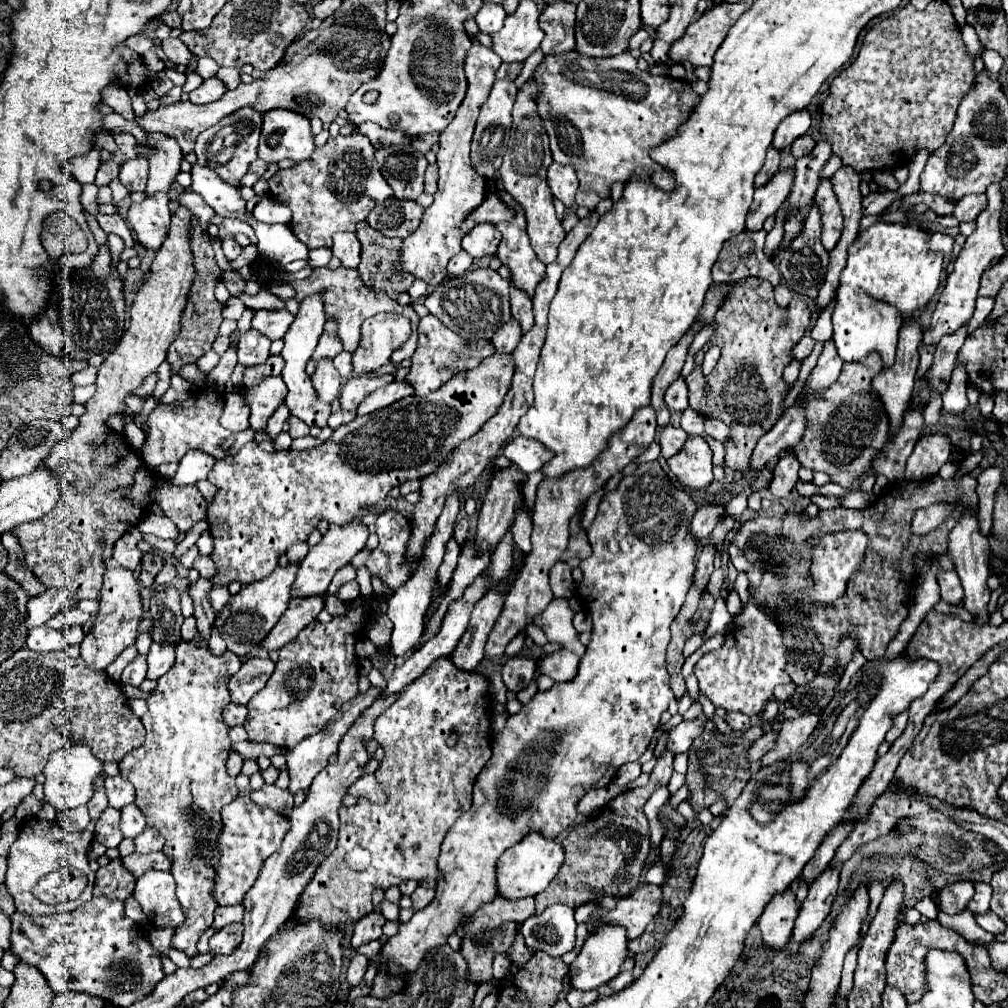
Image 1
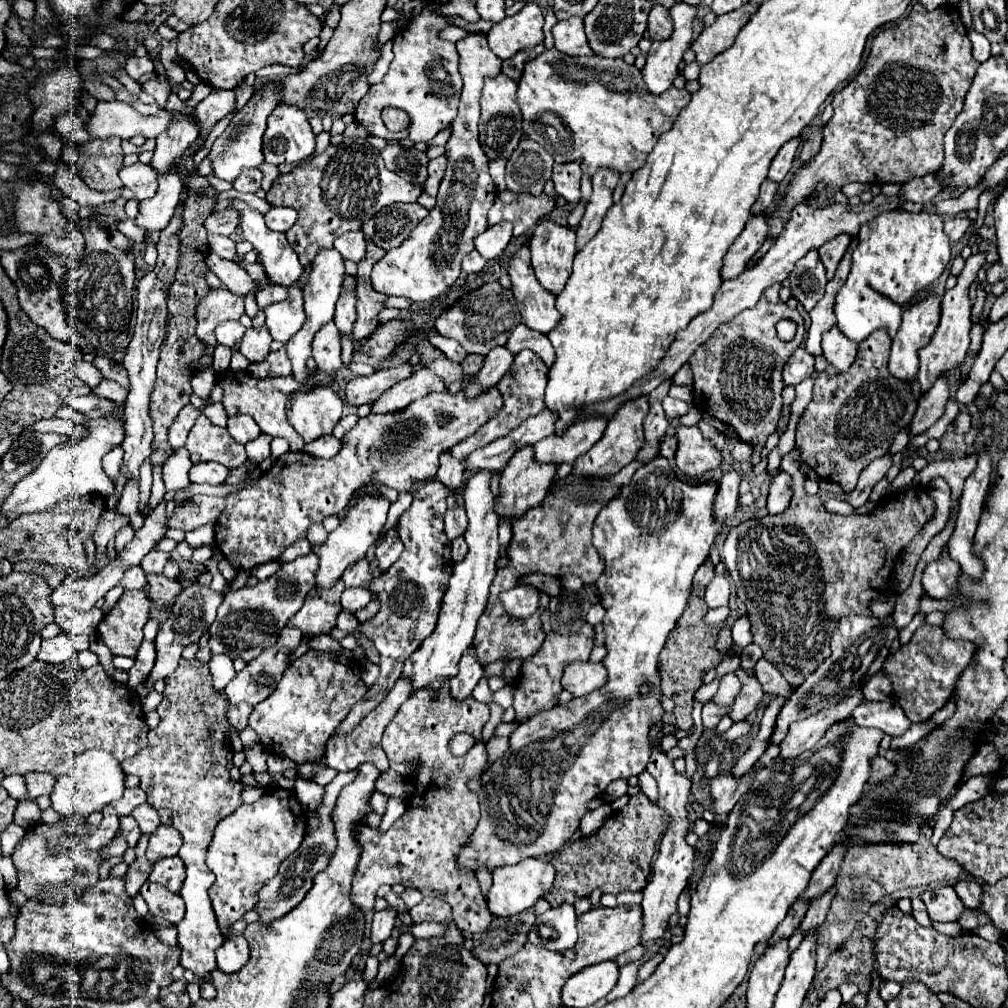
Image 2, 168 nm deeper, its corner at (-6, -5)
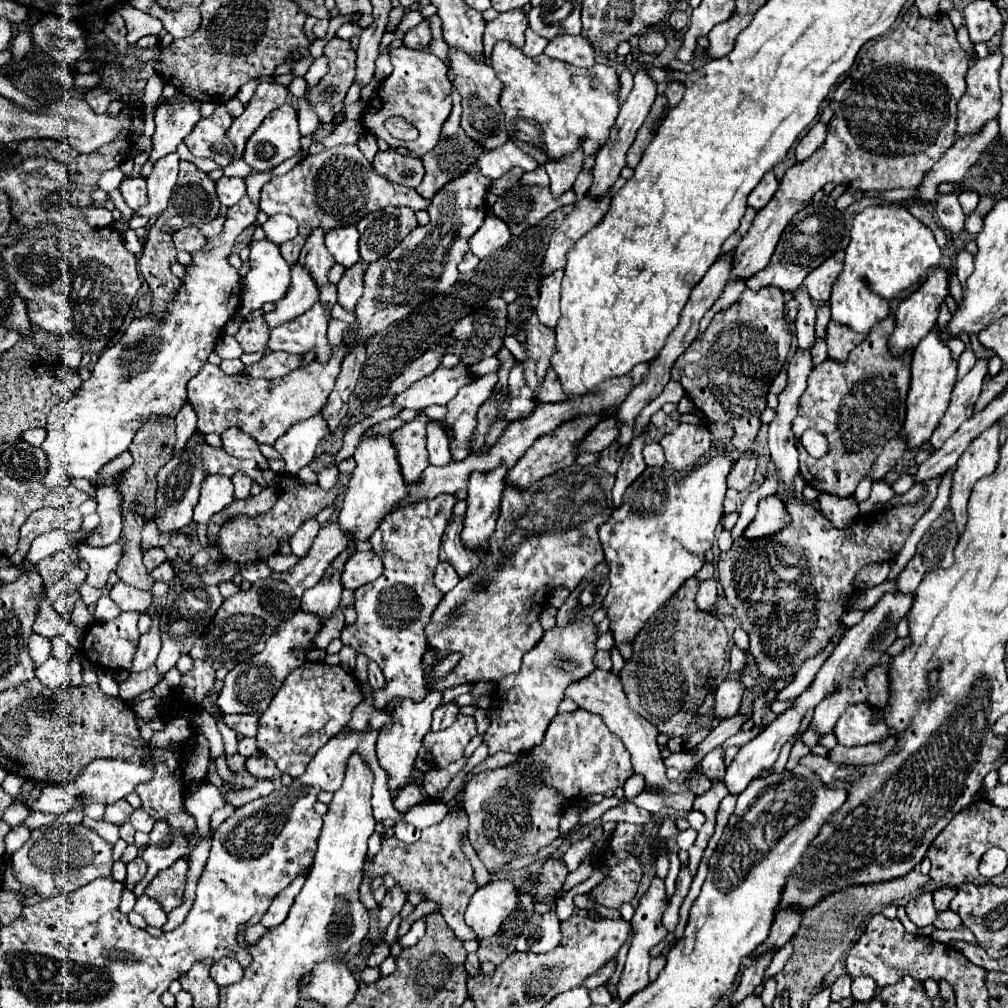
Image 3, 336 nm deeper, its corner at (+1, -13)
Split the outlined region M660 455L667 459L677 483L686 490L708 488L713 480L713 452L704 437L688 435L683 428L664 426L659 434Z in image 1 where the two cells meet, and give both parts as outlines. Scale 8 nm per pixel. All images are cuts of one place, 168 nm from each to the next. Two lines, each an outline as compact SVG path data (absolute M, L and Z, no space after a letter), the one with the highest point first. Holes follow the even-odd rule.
M672 425L664 426L658 439L659 447L661 447L660 455L666 459L671 458L685 445L686 438L688 434L683 428L676 428Z
M688 435L685 445L677 454L667 459L677 483L686 490L708 488L713 480L713 452L704 437Z

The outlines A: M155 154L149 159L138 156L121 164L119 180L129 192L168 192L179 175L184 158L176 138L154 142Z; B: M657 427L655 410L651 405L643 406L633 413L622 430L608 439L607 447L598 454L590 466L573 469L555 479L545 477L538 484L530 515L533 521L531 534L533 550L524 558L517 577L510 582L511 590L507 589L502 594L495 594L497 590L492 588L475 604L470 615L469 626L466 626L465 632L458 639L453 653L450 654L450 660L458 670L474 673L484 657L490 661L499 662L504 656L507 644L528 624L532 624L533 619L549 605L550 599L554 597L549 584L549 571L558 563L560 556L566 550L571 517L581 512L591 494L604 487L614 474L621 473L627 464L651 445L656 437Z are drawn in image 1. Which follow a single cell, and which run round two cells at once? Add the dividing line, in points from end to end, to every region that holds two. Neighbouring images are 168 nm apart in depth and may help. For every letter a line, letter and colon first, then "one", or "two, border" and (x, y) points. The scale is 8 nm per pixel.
A: two, border (148, 159), (147, 175), (146, 191)
B: two, border (506, 591), (502, 608), (484, 644), (483, 653), (485, 656)

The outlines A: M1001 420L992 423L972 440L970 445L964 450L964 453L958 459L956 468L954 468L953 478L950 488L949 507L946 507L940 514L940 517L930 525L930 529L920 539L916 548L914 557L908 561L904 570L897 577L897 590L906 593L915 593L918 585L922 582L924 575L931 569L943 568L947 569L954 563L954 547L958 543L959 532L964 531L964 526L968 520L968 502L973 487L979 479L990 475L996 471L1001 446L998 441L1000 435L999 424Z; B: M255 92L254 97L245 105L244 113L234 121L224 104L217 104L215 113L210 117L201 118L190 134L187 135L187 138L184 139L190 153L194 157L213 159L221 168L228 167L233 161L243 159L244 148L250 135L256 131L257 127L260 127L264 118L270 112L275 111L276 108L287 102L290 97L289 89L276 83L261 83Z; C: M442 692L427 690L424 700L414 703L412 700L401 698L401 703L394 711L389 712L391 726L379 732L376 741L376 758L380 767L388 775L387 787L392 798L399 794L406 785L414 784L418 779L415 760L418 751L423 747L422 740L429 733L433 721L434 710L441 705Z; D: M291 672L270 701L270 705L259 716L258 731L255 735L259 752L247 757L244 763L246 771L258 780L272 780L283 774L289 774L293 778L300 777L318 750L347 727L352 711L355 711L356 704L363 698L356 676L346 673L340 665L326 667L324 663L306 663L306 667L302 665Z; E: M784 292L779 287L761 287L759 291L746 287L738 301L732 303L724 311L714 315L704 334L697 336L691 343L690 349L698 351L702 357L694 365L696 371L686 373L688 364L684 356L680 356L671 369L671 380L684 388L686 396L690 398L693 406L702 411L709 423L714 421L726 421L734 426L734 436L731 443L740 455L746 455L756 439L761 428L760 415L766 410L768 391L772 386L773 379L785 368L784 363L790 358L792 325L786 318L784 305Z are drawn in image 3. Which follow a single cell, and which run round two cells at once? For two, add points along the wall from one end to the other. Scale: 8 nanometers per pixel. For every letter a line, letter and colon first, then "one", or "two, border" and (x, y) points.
A: two, border (949, 507), (955, 527), (959, 531)
B: two, border (233, 121), (225, 136), (225, 139), (233, 148), (231, 156), (233, 160)
C: one
D: two, border (259, 752), (266, 754), (276, 764), (282, 774)
E: one

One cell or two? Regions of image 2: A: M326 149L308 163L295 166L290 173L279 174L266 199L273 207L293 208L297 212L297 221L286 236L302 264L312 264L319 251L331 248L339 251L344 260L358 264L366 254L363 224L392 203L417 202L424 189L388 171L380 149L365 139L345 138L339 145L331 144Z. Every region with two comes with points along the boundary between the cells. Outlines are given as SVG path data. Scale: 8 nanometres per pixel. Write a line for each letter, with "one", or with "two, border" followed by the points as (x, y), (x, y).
A: two, border (361, 230), (343, 232), (333, 242), (334, 247)

